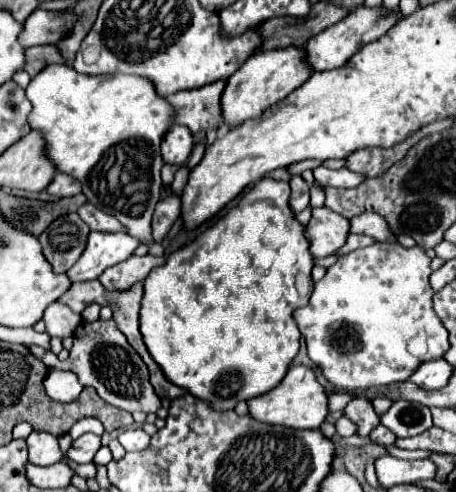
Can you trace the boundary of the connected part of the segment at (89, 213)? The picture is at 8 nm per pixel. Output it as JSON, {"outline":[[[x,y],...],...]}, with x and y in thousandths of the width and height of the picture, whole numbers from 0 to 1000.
{"outline":[[[200,413],[178,417],[178,425],[169,429],[173,441],[195,457],[200,470],[217,470],[217,474],[283,474],[274,457],[265,457],[248,437],[226,433],[221,425],[213,425]]]}

